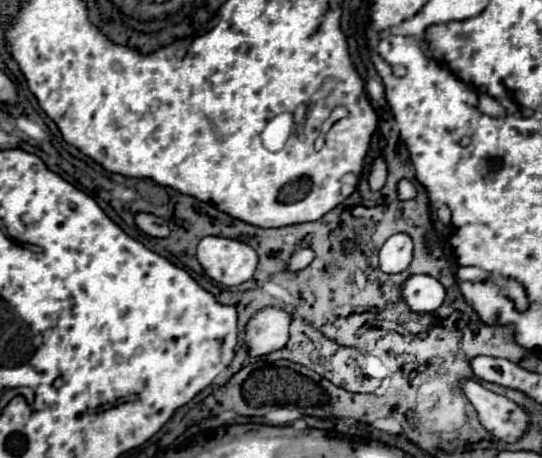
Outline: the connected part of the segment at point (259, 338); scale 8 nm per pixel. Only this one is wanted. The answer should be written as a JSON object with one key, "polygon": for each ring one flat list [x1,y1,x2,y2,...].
{"polygon":[[265,308,249,320,249,328,255,328,255,336,249,340,249,354,263,356,279,350,289,340,289,314,279,308]]}

